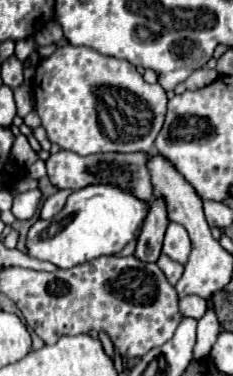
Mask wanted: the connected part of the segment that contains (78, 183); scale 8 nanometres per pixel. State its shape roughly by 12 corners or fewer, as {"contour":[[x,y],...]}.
{"contour":[[51,153],[57,189],[109,183],[151,201],[149,153]]}

